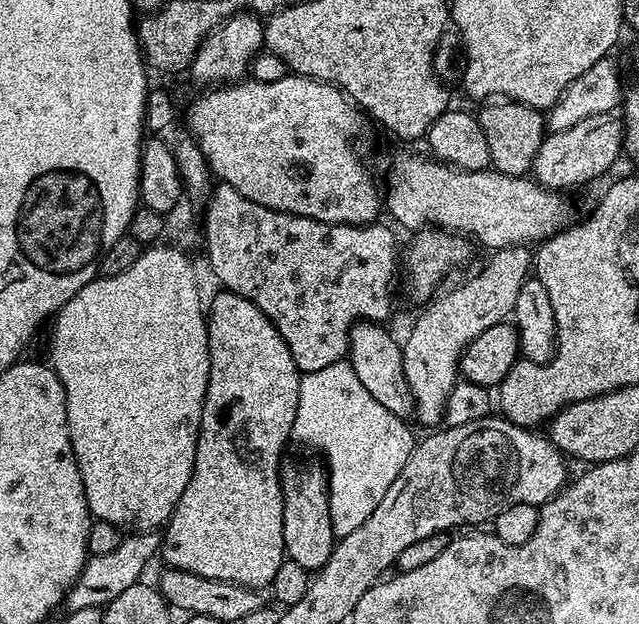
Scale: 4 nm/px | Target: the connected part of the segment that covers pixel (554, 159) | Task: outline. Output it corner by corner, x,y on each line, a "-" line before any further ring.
614,113
589,116
565,132
548,133
535,157
534,181
547,190
567,192
570,186
583,186
599,178
623,154
623,119

